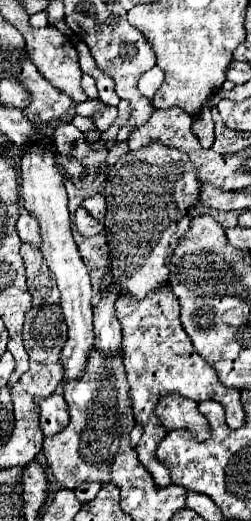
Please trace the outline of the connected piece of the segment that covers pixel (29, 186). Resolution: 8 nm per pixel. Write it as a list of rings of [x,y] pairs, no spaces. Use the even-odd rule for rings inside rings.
[[[28,146],[24,156],[22,156],[22,202],[24,208],[36,216],[40,222],[40,236],[42,236],[42,254],[44,260],[54,274],[60,290],[60,306],[64,320],[68,324],[68,340],[66,346],[60,354],[60,364],[64,366],[64,380],[62,386],[80,378],[92,344],[94,344],[94,332],[92,332],[92,288],[90,288],[90,274],[86,264],[82,262],[78,254],[78,246],[72,238],[72,228],[70,228],[70,214],[68,214],[68,198],[62,182],[62,174],[56,168],[56,158],[48,150],[40,150],[40,146]]]

